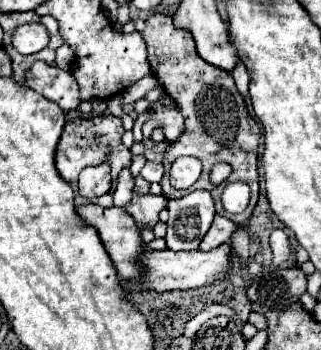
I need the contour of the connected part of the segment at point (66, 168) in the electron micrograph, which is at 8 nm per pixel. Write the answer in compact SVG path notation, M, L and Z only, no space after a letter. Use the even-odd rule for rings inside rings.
M98 115L98 117L76 117L66 121L62 139L58 143L56 153L56 169L58 173L72 185L74 191L78 191L78 173L88 165L100 165L108 163L112 169L112 189L118 183L118 175L122 169L130 167L132 153L122 143L124 127L120 117L114 115Z

